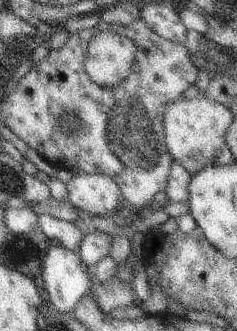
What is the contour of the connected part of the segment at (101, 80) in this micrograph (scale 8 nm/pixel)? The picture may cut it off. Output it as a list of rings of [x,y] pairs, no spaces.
[[[99,32],[87,48],[86,74],[93,83],[114,88],[130,76],[136,51],[135,44],[125,34]]]

